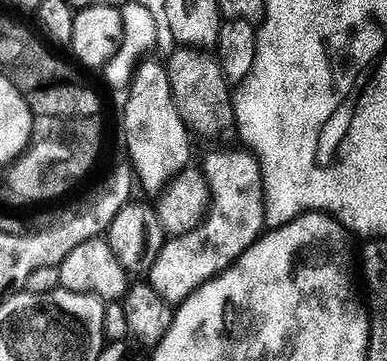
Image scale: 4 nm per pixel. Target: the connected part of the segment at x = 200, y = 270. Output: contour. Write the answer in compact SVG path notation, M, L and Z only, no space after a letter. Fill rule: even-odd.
M247 150L242 151L211 152L204 158L201 171L210 192L210 205L206 211L206 219L191 233L168 239L164 243L157 262L153 262L149 273L150 286L172 306L186 305L187 299L197 289L212 283L224 270L235 265L264 235L267 228L267 203L263 192L261 166L254 154Z

